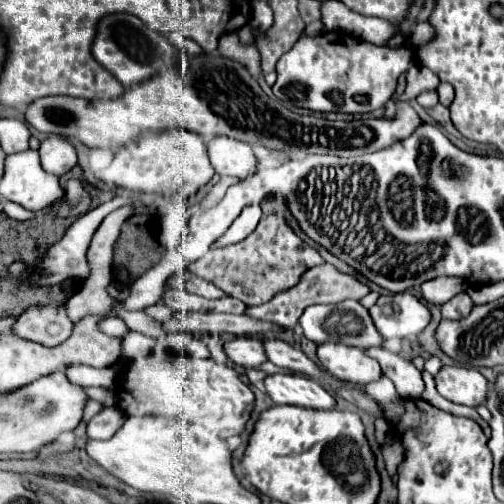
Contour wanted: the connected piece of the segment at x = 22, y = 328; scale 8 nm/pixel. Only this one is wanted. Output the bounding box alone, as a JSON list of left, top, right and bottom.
[12,307,72,347]

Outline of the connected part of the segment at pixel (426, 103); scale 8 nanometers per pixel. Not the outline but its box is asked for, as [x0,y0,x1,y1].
[416,90,438,109]

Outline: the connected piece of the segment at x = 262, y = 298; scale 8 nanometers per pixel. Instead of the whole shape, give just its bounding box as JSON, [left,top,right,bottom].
[206,213,324,305]

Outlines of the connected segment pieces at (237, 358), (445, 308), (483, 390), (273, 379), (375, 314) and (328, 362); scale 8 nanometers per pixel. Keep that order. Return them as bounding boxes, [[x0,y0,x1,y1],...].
[[224,337,268,367],[442,291,474,319],[434,367,488,407],[266,375,336,411],[370,291,432,339],[316,341,382,385]]

